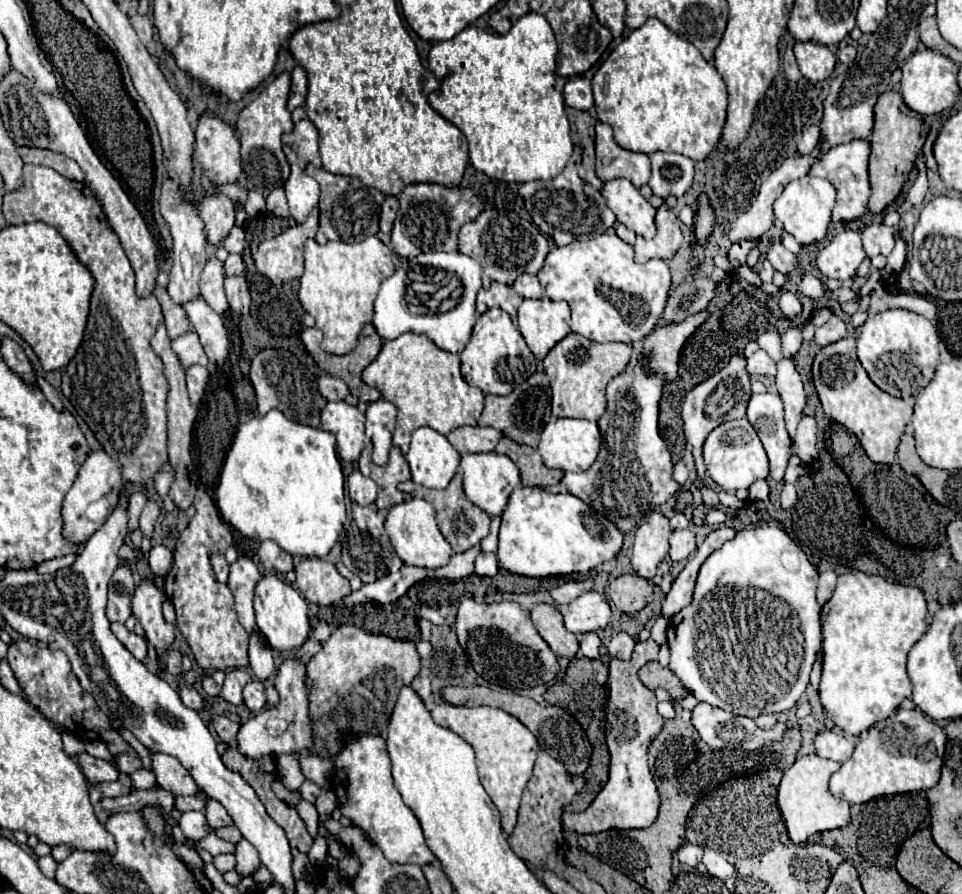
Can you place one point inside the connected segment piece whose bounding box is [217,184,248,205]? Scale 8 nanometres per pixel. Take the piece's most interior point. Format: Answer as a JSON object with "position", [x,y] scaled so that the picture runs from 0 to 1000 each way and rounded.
{"position":[245,216]}

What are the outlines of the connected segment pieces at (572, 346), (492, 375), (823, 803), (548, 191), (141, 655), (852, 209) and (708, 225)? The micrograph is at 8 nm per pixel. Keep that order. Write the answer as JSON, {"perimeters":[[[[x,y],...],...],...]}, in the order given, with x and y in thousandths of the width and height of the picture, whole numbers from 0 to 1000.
{"perimeters":[[[[590,372],[565,399],[565,415],[574,436],[574,464],[620,473],[630,457],[630,431],[636,422],[644,419],[651,413],[655,397],[657,390],[651,384],[620,384],[605,375]]],[[[511,343],[499,352],[499,357],[493,364],[491,379],[478,399],[480,399],[480,419],[484,428],[511,442],[528,442],[534,433],[538,433],[557,417],[555,395],[549,390],[545,377],[532,361],[530,352],[520,343]]],[[[850,845],[830,847],[821,860],[815,862],[815,869],[809,880],[808,900],[819,925],[819,934],[825,943],[836,943],[842,934],[854,932],[861,927],[871,927],[884,921],[884,900],[875,894],[865,891],[861,885],[861,874],[865,865],[873,860],[873,853],[854,849]]],[[[595,182],[576,200],[543,205],[538,216],[545,223],[547,236],[551,238],[551,243],[555,245],[559,256],[568,265],[572,265],[580,276],[586,276],[595,270],[609,270],[620,263],[626,263],[640,247],[640,243],[632,234],[626,216],[622,211],[617,211],[613,205],[605,202]]],[[[116,697],[116,708],[125,715],[125,719],[143,737],[150,739],[154,733],[154,724],[152,724],[152,715],[143,713],[139,706],[133,706],[131,699],[127,697]]],[[[884,158],[871,164],[865,164],[861,171],[857,171],[848,185],[842,189],[842,196],[861,200],[869,209],[869,229],[865,236],[865,247],[886,247],[890,243],[896,243],[900,238],[904,207],[902,207],[902,173],[904,173],[904,160],[902,158]]],[[[730,218],[730,220],[728,220],[728,227],[730,227],[730,229],[728,229],[726,243],[723,243],[723,247],[721,247],[721,263],[723,263],[723,272],[732,272],[732,270],[734,270],[734,265],[738,263],[738,258],[740,258],[742,249],[744,249],[744,245],[742,245],[742,236],[738,234],[734,218]]]]}

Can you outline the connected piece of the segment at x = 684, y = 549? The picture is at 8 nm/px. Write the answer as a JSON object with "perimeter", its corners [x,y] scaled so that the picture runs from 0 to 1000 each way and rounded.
{"perimeter":[[[701,594],[699,596],[699,612],[696,612],[696,623],[701,630],[715,625],[717,619],[723,616],[723,601],[719,594]]]}

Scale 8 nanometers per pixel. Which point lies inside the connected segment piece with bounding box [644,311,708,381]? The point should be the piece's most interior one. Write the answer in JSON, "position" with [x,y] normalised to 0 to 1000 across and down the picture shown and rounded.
{"position":[690,384]}

